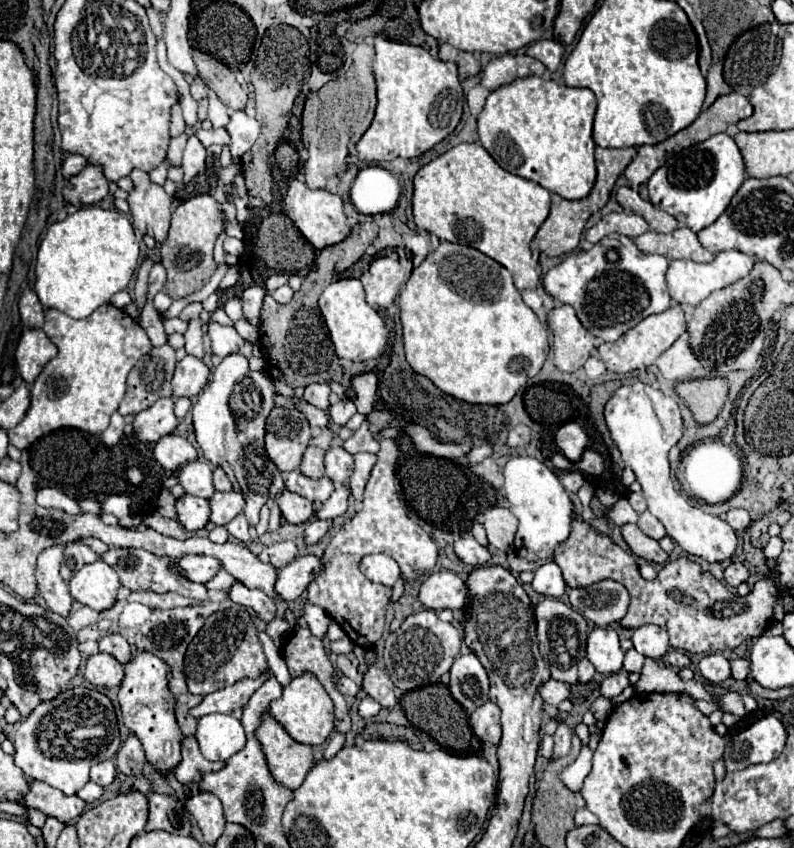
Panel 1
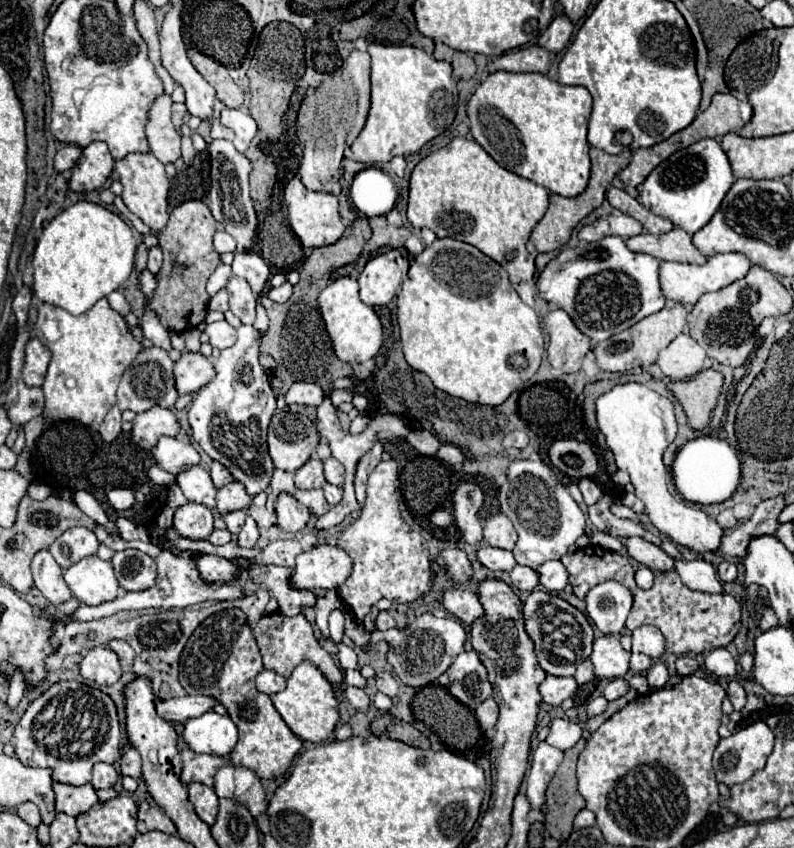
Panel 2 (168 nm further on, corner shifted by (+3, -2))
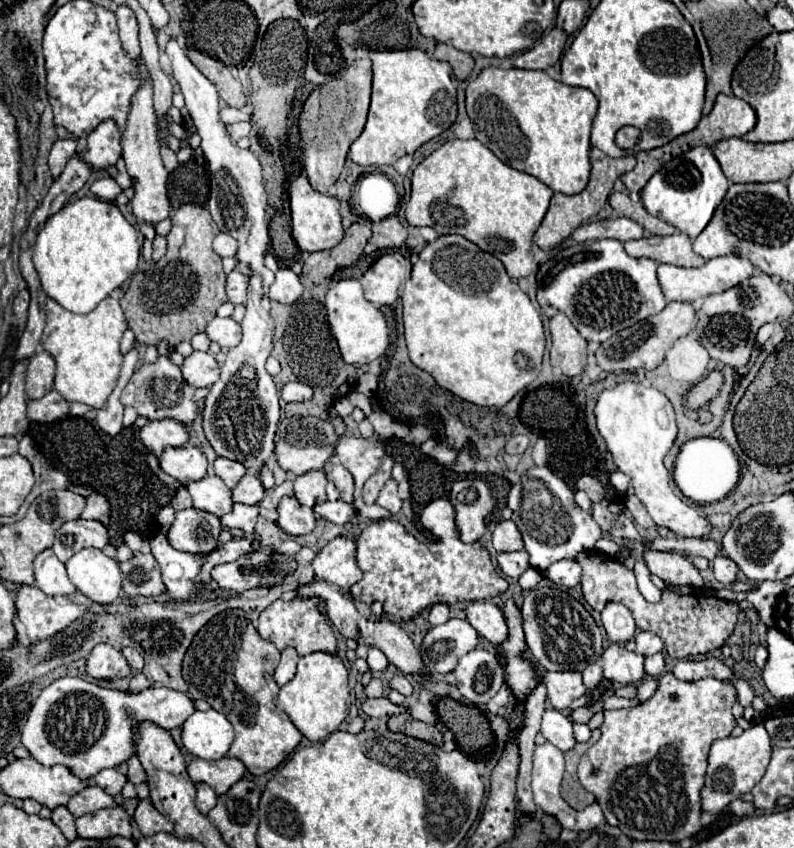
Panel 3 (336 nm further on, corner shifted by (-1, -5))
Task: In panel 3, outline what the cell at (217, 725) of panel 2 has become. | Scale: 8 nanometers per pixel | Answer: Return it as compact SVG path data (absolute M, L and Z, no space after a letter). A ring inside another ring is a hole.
M215 709L195 711L181 727L183 747L201 759L221 759L233 743L235 731L227 717Z

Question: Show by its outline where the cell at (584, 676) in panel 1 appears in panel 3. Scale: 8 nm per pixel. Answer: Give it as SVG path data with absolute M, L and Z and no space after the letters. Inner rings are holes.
M591 663L591 665L583 671L583 681L585 681L585 687L587 687L589 691L593 691L593 689L599 685L601 679L603 679L603 669L601 669L599 663Z

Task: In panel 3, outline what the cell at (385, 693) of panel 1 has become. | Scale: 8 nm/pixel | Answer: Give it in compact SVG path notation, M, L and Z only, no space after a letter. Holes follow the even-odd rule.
M397 673L397 675L391 679L391 689L397 689L397 691L403 693L403 695L411 695L411 693L413 693L413 685L411 685L411 681L409 681L403 673Z

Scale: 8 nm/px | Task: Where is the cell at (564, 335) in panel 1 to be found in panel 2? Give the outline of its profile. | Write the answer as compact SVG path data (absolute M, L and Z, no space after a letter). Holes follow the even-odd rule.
M553 310L543 318L549 330L549 364L563 372L577 372L585 354L591 350L589 338L579 332L565 310Z

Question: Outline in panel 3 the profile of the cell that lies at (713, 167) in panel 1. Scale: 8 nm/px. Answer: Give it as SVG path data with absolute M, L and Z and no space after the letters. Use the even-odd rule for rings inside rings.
M695 147L683 153L681 157L675 157L669 163L665 163L643 187L641 201L651 215L663 219L665 223L673 225L675 229L695 239L711 221L713 211L725 197L727 189L729 189L729 181L723 175L717 159L711 155L711 149Z

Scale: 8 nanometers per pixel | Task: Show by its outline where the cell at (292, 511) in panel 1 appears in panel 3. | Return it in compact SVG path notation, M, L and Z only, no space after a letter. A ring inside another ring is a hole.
M283 497L277 511L277 525L289 535L307 535L315 527L313 511L309 507L303 507L295 497Z

